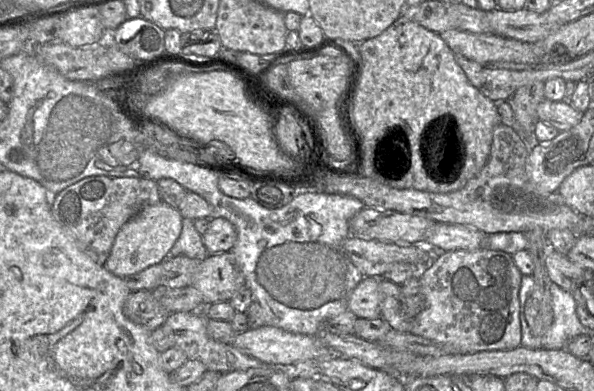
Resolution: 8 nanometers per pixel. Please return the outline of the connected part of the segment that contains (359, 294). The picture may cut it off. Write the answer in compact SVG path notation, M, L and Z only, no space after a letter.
M363 278L350 295L348 310L362 319L380 317L379 278Z

